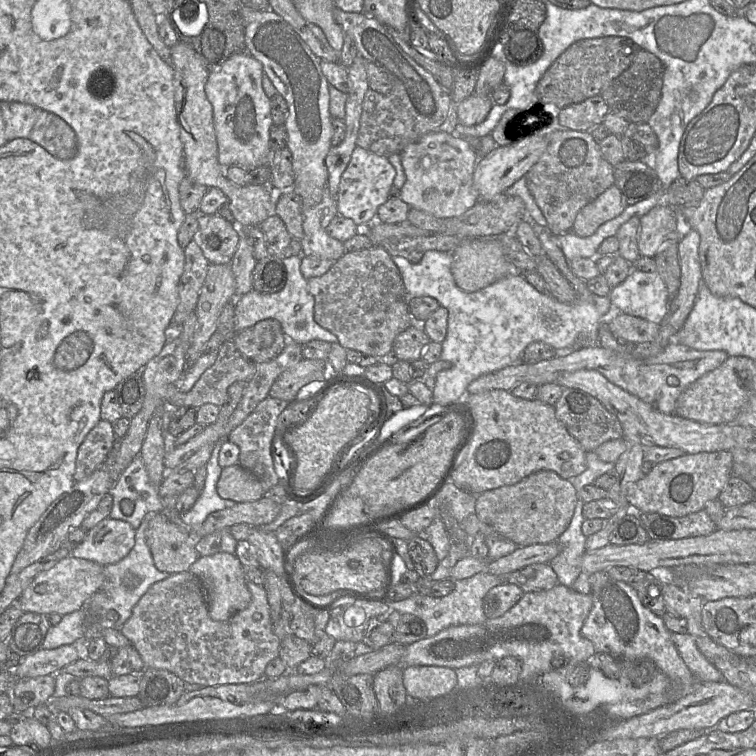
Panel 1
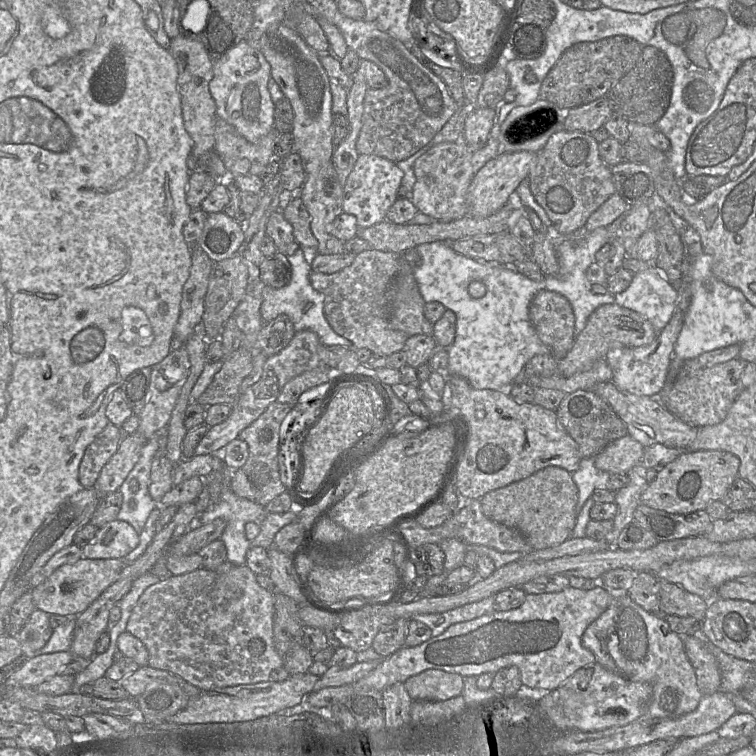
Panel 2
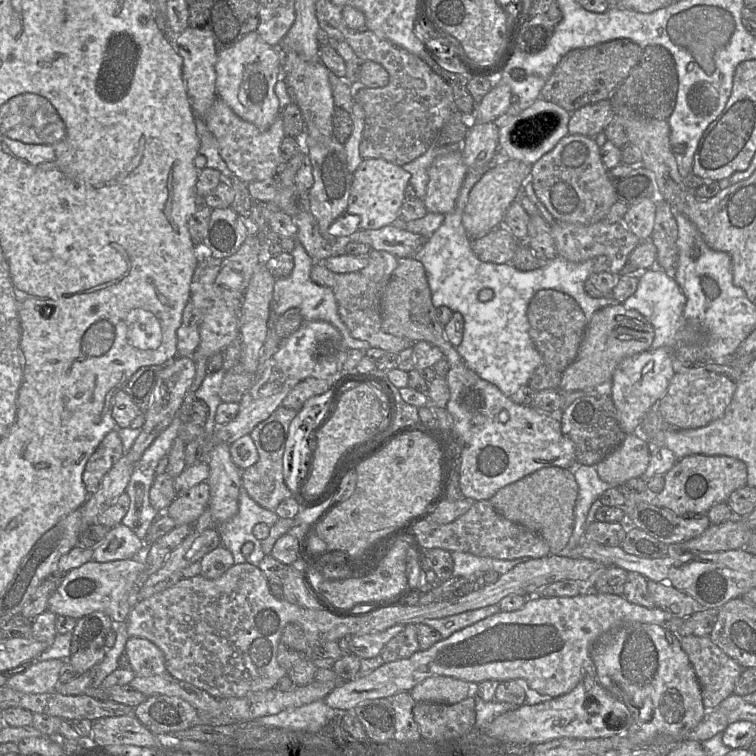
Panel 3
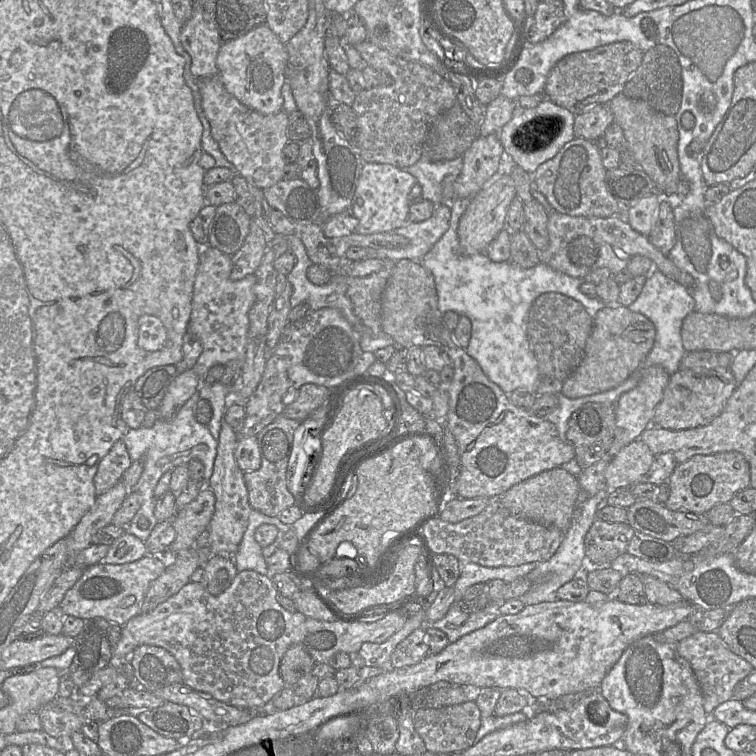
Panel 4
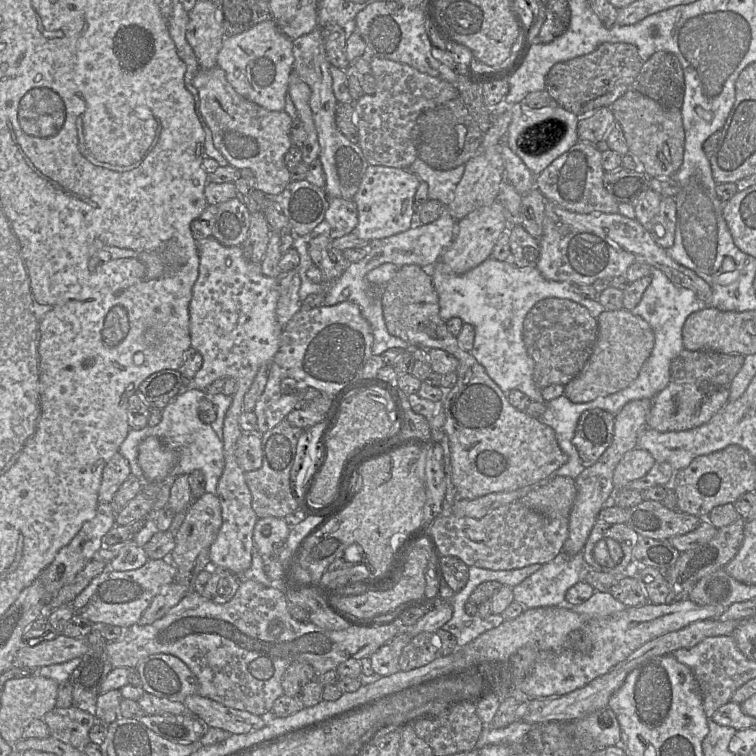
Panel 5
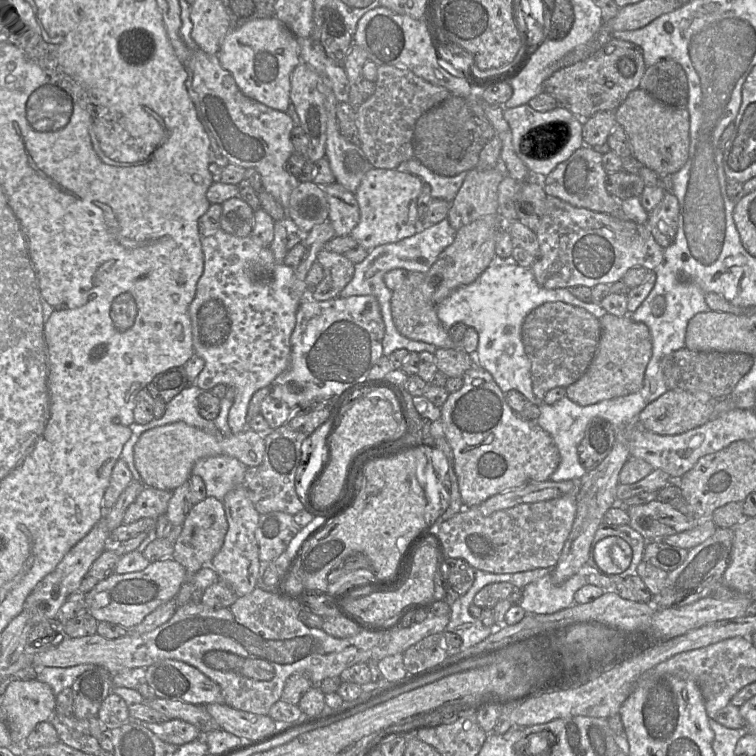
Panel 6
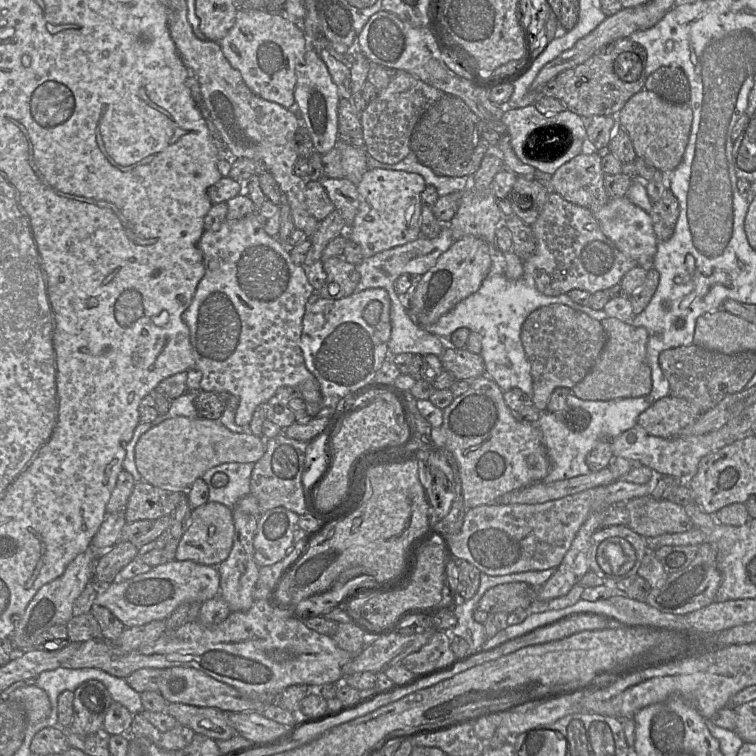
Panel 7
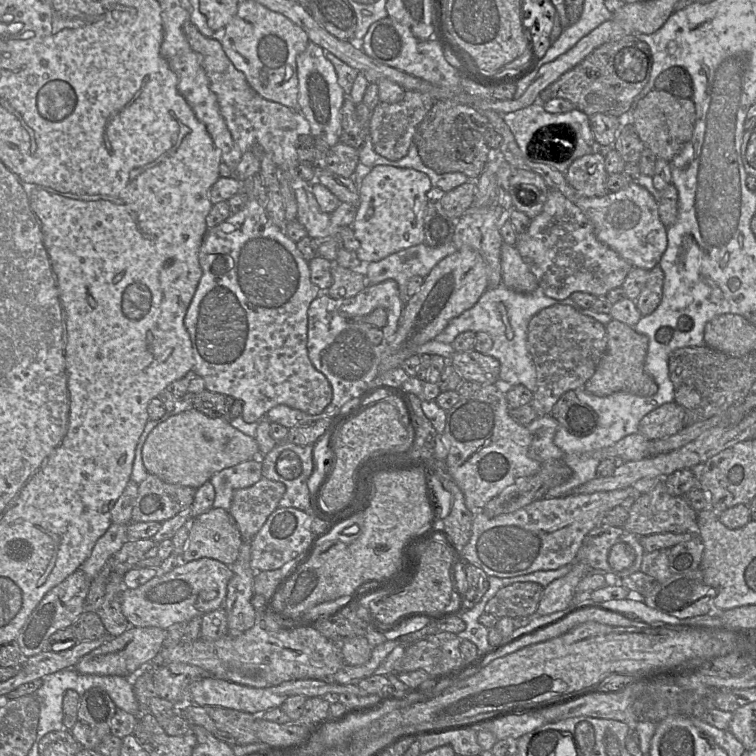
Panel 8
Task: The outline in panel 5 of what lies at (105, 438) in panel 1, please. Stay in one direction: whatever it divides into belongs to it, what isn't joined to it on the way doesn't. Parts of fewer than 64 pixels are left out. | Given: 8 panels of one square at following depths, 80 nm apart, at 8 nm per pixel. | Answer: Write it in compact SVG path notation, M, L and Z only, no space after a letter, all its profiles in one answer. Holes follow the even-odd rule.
M118 451L106 463L98 491L99 503L111 503L122 483L131 474L126 458Z

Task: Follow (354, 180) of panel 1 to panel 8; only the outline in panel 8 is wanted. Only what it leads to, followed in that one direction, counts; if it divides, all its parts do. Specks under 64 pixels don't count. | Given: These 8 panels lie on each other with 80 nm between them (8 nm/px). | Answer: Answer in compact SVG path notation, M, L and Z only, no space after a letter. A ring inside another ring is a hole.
M388 165L361 169L359 174L359 204L352 223L354 235L360 243L357 258L364 263L376 262L424 243L426 194L432 188L429 177L412 168Z

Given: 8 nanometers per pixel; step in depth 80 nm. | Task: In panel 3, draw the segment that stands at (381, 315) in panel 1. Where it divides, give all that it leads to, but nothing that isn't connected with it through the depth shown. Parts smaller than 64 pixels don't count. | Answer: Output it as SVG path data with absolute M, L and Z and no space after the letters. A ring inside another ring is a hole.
M371 250L368 253L368 265L360 271L352 273L334 273L327 269L323 263L314 263L311 280L323 287L330 288L335 296L341 320L355 339L366 341L372 348L380 348L387 353L400 353L412 347L411 341L393 336L383 331L380 314L380 301L382 294L398 266L398 258L386 251Z

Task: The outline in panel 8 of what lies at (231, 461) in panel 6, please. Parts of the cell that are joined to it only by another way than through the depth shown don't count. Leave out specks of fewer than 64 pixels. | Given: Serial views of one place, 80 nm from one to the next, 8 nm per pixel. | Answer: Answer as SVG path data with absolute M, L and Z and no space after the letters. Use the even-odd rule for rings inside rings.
M253 458L215 473L210 482L215 488L214 508L229 512L236 490L247 488L262 478L262 458Z

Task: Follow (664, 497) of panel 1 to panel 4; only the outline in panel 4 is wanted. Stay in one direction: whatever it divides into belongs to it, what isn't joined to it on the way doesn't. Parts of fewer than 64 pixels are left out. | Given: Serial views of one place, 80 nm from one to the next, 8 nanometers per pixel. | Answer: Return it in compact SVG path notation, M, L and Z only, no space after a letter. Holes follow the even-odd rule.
M736 451L711 455L696 455L677 464L668 479L669 497L666 508L678 512L706 514L711 508L729 501L740 491L750 487L750 466Z

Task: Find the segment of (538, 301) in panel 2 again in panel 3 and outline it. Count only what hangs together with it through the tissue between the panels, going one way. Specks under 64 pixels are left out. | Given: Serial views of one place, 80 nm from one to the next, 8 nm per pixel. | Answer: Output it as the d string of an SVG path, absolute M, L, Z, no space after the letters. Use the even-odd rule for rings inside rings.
M558 290L538 291L528 308L528 333L543 363L562 373L577 357L588 320L573 297Z

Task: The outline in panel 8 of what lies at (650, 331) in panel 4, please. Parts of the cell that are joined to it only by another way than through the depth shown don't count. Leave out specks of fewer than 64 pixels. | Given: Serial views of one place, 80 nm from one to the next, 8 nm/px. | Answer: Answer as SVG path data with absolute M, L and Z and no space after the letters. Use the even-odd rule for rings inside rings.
M612 319L605 326L608 341L607 349L594 375L585 383L584 389L598 397L614 393L630 393L640 397L657 392L654 379L645 371L644 362L648 349L648 337L639 334L632 327Z

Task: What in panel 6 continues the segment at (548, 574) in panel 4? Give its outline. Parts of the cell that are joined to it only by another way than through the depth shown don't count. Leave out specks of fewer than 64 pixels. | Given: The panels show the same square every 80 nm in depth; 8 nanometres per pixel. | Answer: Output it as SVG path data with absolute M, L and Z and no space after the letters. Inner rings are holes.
M577 573L562 585L555 585L551 574L547 574L523 587L518 604L527 613L555 613L572 606L575 592L586 583L586 577Z

